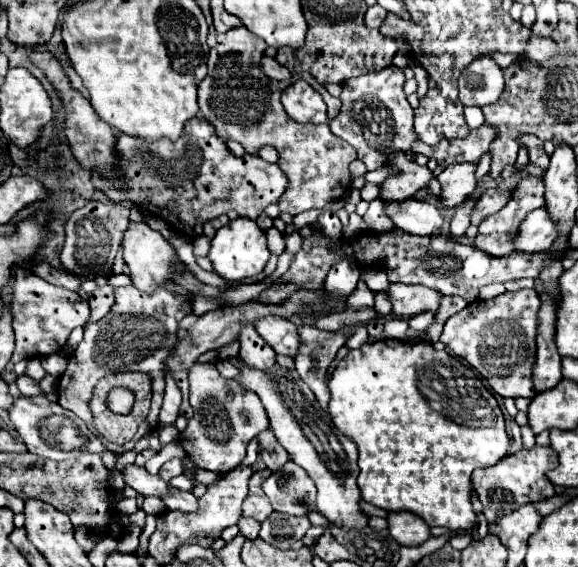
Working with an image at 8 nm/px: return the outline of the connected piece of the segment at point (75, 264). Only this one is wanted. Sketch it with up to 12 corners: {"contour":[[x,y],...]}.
{"contour":[[90,201],[66,221],[60,251],[74,273],[86,259],[110,269],[128,207]]}

